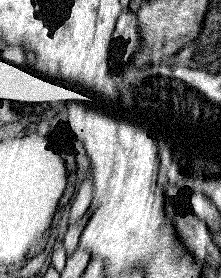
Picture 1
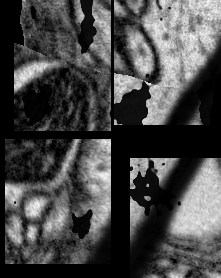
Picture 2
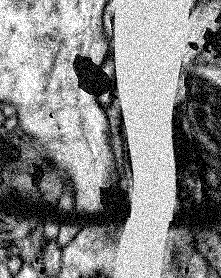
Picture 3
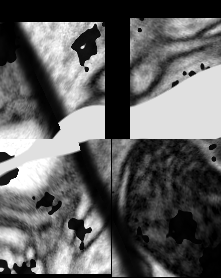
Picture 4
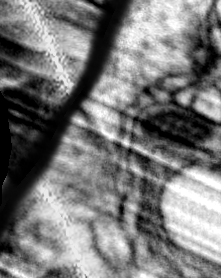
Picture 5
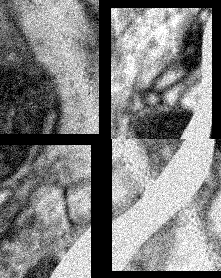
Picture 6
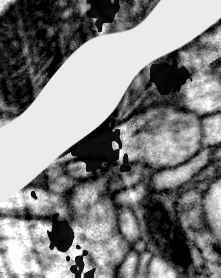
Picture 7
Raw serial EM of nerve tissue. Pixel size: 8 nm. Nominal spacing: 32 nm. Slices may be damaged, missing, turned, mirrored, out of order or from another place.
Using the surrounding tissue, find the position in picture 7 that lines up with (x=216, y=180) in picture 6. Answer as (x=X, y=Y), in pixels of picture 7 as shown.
(x=193, y=202)

